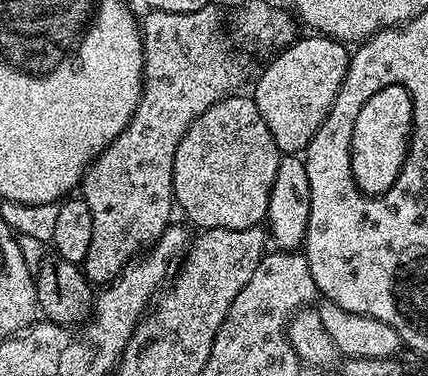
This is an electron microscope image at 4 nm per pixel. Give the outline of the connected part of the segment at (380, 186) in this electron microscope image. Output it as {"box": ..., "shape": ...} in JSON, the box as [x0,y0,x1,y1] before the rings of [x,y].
{"box":[352,85,412,195],"shape":[[[387,85],[375,90],[372,97],[361,104],[358,111],[358,119],[354,123],[354,135],[352,136],[352,174],[356,180],[356,186],[363,193],[379,195],[385,193],[398,179],[400,168],[408,158],[408,143],[412,136],[412,97],[400,85]]]}

